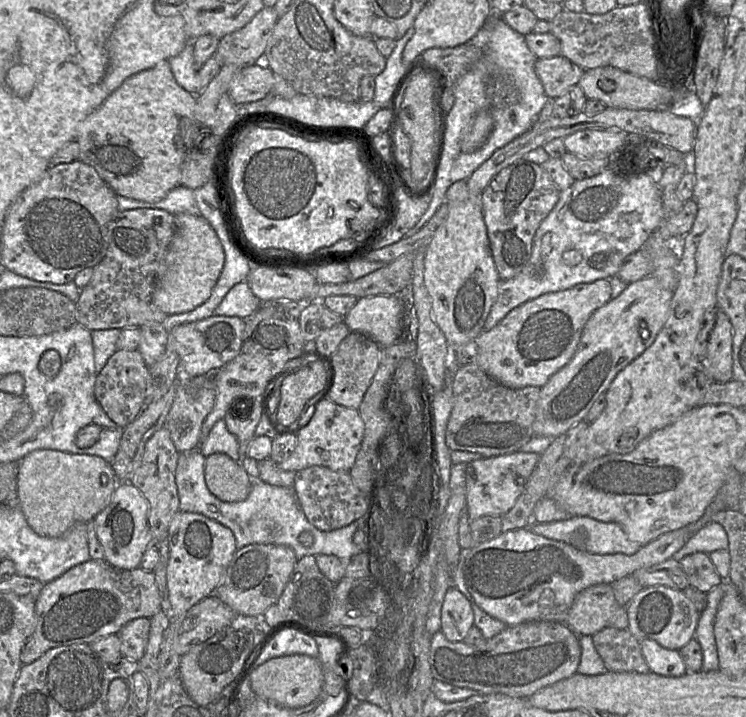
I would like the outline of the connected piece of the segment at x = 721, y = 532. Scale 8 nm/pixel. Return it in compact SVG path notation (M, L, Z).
M710 521L693 534L683 547L672 555L672 558L680 561L695 552L709 554L715 550L728 550L728 536L720 523Z

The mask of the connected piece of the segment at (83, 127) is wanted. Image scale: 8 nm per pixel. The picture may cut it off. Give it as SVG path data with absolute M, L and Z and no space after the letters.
M162 60L153 68L141 71L127 78L119 88L111 93L107 99L81 123L75 136L75 141L80 147L78 160L92 166L116 195L148 203L158 202L172 189L181 185L181 164L194 135L196 135L197 131L200 130L201 125L195 119L195 106L196 96L190 94L178 85L172 74L169 61Z

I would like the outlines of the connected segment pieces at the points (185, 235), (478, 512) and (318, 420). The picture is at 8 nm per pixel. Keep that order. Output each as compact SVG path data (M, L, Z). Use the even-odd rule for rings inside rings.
M201 215L174 216L175 234L153 291L153 302L167 315L191 311L210 296L224 264L224 251L215 231Z
M516 451L504 455L480 458L466 463L466 511L469 520L485 515L503 516L515 504L535 470L540 455Z
M325 398L316 405L310 421L300 426L296 435L296 448L287 460L278 464L280 469L297 472L310 466L324 466L334 471L349 471L361 447L364 422L358 409Z

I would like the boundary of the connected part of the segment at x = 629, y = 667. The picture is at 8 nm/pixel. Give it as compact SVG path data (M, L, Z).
M606 627L592 635L593 644L610 672L650 672L640 642L629 629Z

